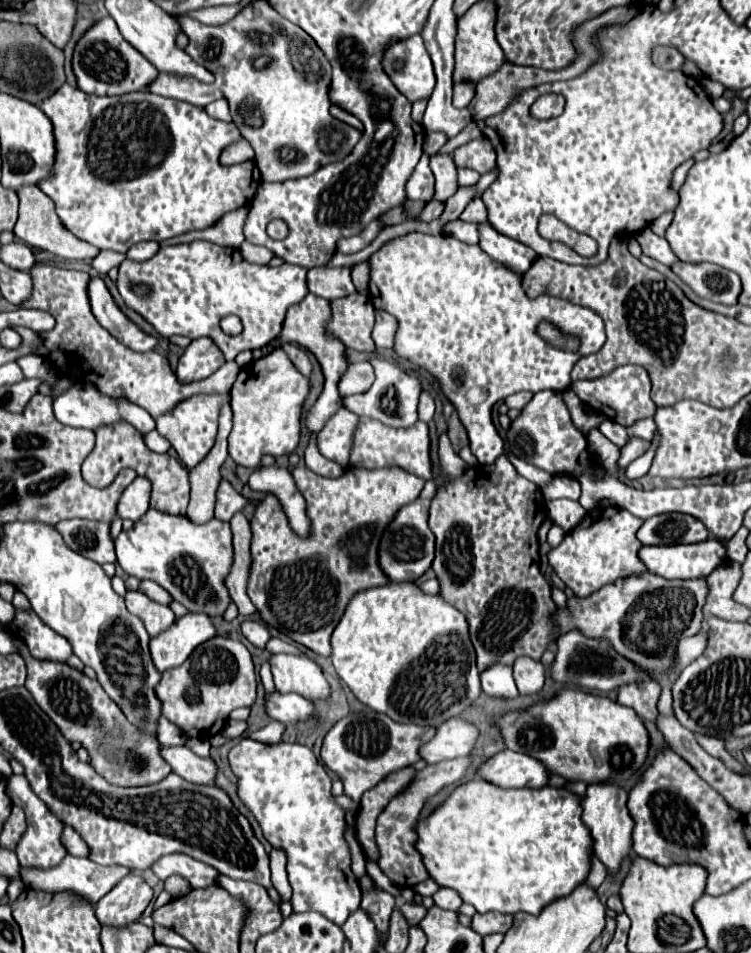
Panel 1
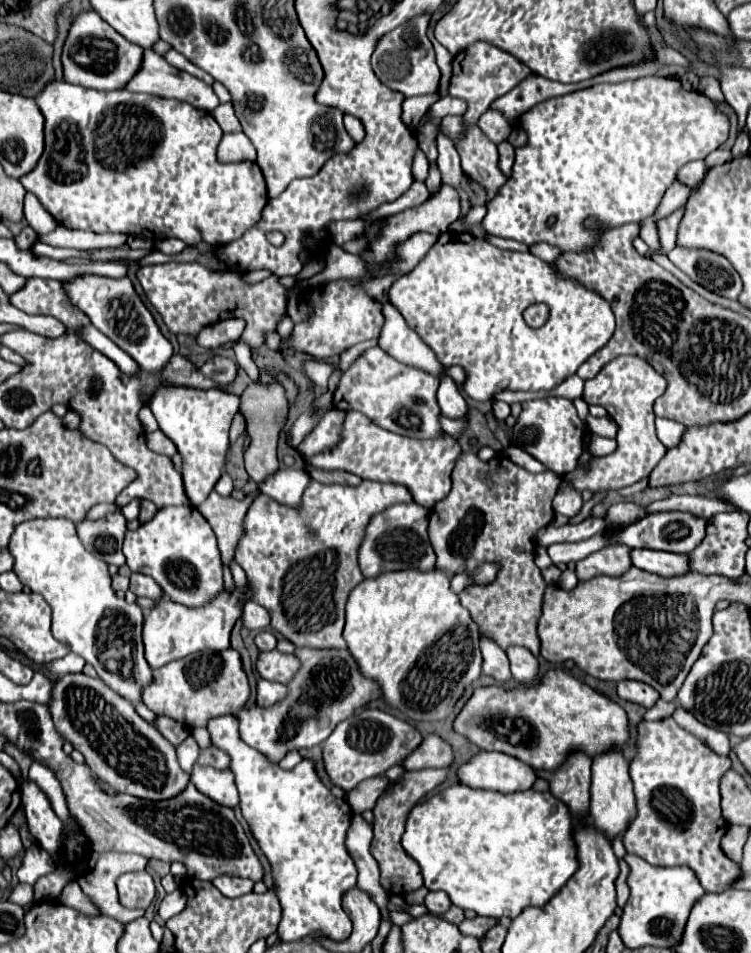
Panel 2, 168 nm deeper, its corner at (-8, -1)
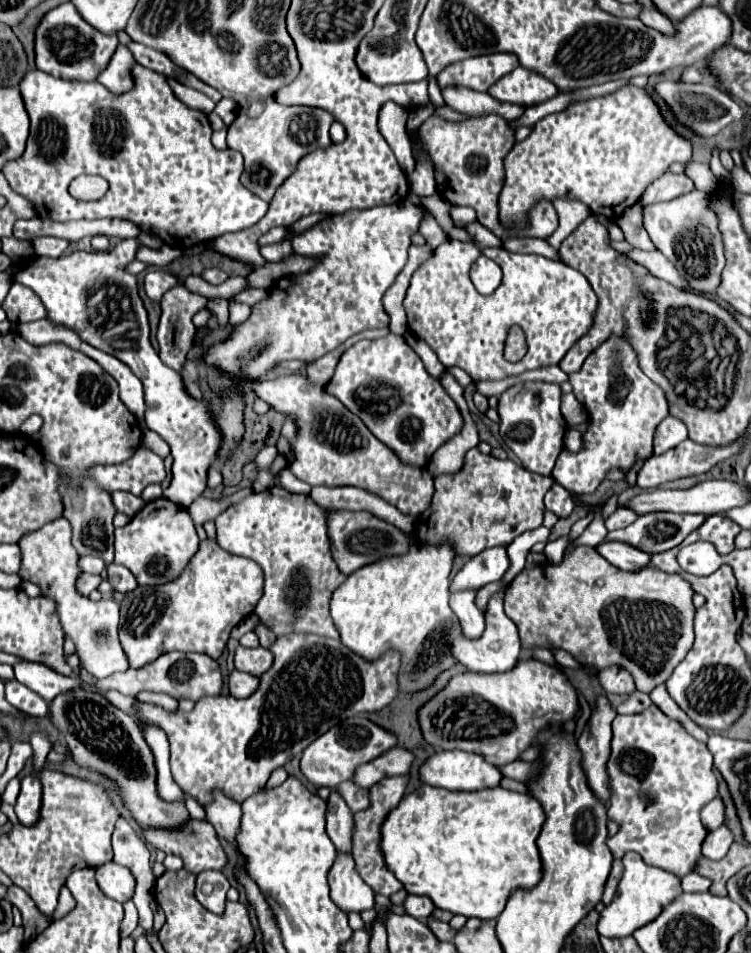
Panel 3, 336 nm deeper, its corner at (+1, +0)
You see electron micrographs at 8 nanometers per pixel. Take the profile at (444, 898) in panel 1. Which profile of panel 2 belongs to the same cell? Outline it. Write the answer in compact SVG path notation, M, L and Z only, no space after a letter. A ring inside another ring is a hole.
M428 893L426 895L426 899L424 899L424 905L426 905L426 909L430 911L430 913L434 913L434 915L442 915L442 913L446 913L448 909L450 909L450 899L446 897L446 893Z

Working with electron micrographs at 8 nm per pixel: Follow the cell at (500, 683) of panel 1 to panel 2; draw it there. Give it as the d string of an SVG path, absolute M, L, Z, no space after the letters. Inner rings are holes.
M480 637L480 651L482 651L482 673L494 677L496 681L508 681L510 667L504 649L498 649L498 645L490 637Z

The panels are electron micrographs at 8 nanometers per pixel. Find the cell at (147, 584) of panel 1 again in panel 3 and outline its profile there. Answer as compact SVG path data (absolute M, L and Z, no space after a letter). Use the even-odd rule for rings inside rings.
M109 564L107 570L109 570L107 580L109 580L109 584L111 584L117 592L127 594L127 592L133 592L133 588L137 588L137 580L135 580L135 576L133 576L125 566Z

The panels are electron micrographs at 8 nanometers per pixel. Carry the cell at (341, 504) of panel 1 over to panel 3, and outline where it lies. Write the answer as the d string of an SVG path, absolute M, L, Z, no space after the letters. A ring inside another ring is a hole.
M273 486L265 492L253 492L237 506L227 508L221 516L215 518L217 544L229 554L251 558L265 572L265 590L259 604L255 606L255 614L277 636L287 636L291 632L307 632L323 638L339 638L339 632L329 614L329 600L333 596L333 590L343 584L347 576L341 574L331 554L331 540L327 532L329 514L329 510L321 508L309 496L289 494L281 486Z

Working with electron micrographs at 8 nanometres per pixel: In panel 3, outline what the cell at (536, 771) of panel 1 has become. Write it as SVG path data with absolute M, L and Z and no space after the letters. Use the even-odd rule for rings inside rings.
M439 750L419 768L421 780L429 786L447 790L483 790L497 788L503 774L483 756L461 750Z

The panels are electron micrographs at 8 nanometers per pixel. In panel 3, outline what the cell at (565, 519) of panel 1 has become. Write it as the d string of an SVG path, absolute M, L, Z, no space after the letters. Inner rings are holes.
M553 484L549 488L549 492L545 494L545 508L549 508L551 512L555 512L559 518L569 516L571 510L573 510L571 494L565 488L561 488L559 484Z

